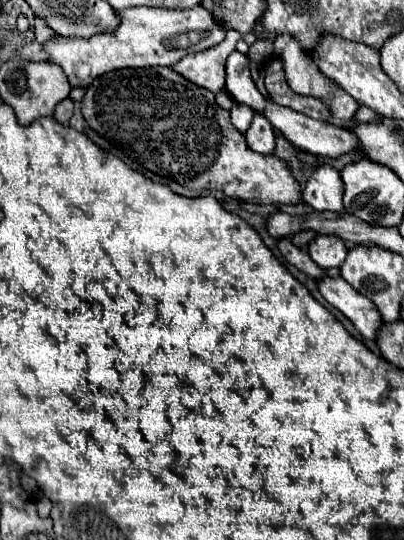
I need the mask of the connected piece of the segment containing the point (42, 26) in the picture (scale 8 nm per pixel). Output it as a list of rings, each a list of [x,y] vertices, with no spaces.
[[[36,17],[34,23],[35,39],[40,44],[45,44],[49,39],[59,37],[43,20]]]

